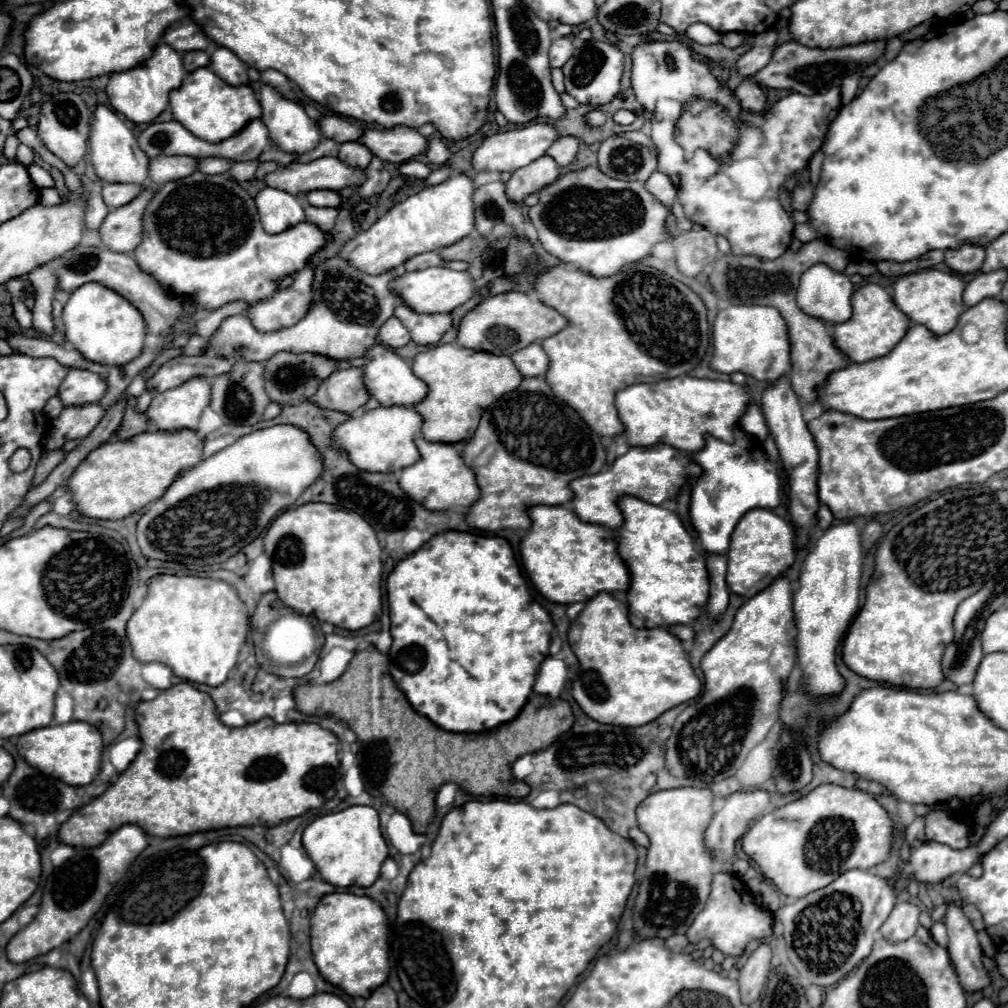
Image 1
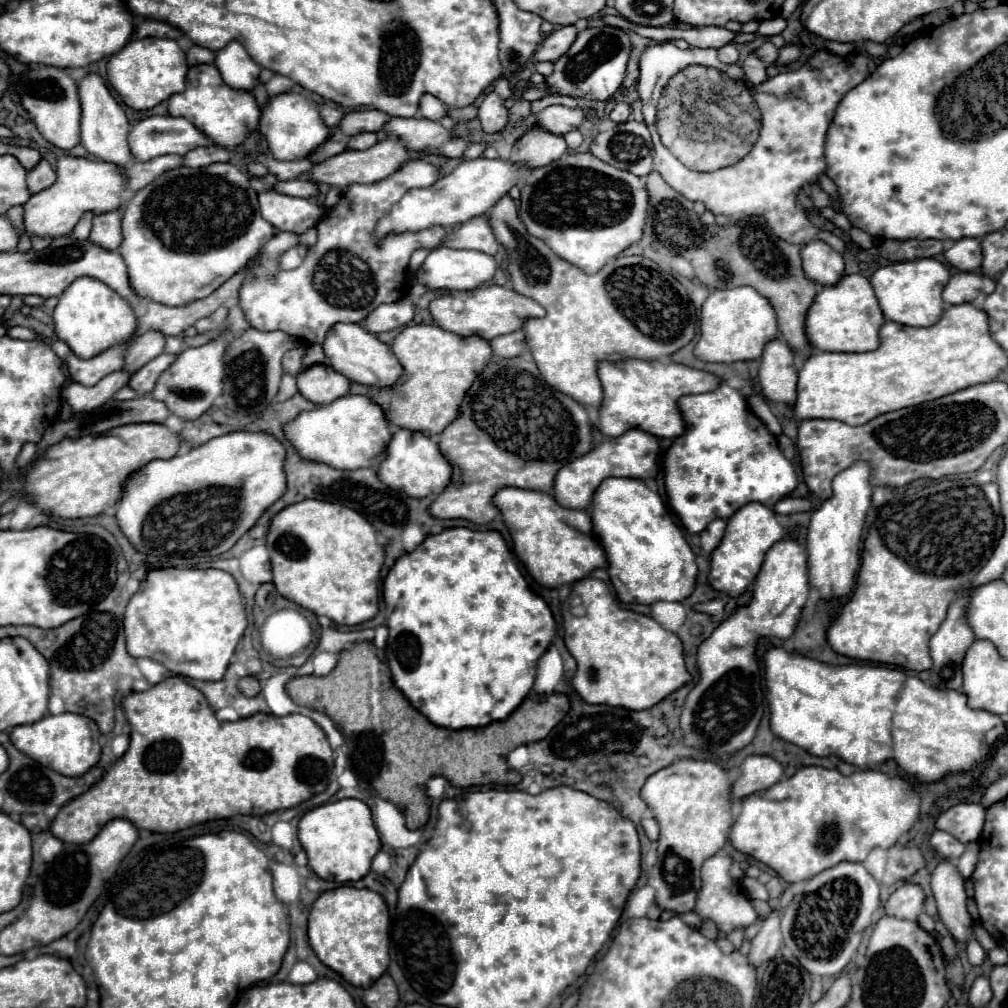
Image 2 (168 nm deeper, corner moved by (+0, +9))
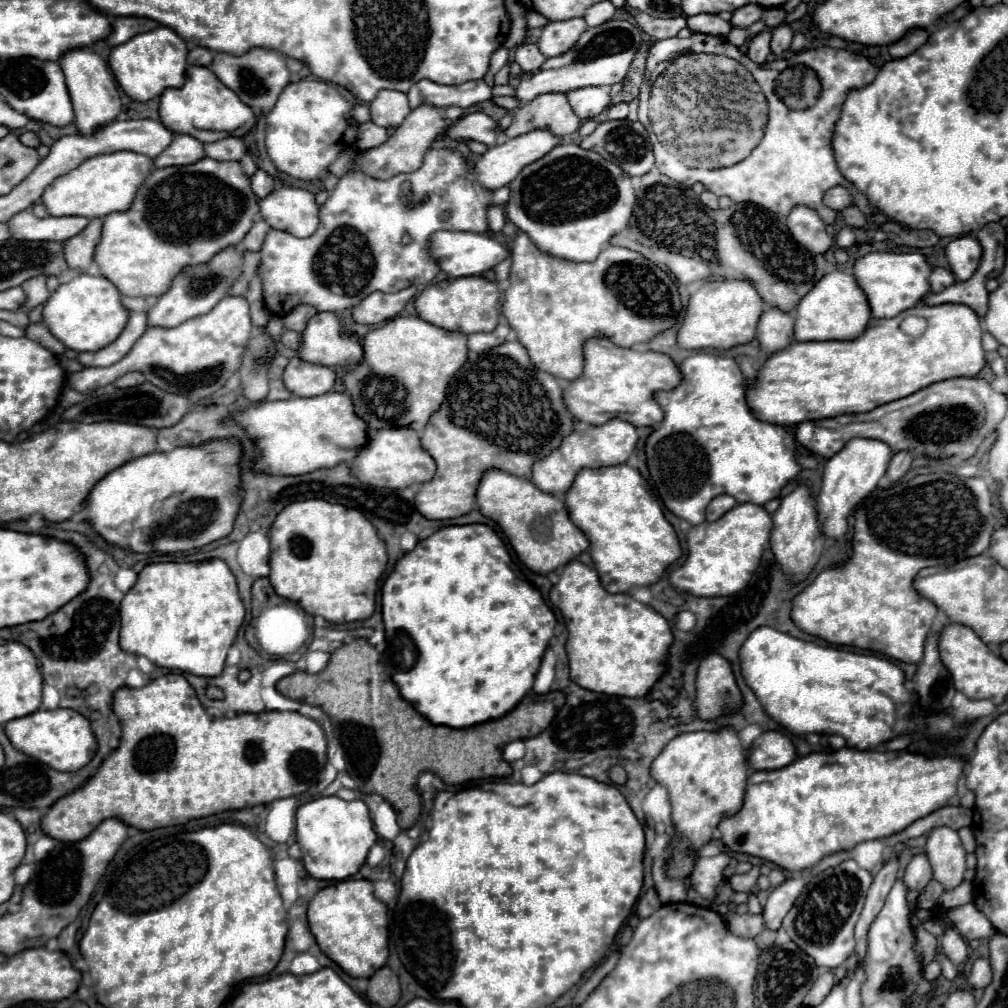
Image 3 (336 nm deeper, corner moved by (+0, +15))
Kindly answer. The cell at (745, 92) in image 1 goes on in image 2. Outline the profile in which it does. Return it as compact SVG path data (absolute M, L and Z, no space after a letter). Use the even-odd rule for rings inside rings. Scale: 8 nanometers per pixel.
M752 52L746 56L746 60L742 62L742 68L746 72L746 80L754 86L762 84L766 80L766 64Z

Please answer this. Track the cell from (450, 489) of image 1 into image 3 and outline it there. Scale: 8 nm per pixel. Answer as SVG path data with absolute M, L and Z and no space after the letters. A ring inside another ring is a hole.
M380 428L370 430L368 444L360 450L356 460L352 460L352 474L376 488L408 488L412 484L426 484L436 474L434 458L422 448L420 434L414 428Z

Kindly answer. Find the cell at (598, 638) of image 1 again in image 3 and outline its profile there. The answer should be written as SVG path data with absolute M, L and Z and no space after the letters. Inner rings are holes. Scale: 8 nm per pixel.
M572 560L564 566L560 574L560 600L558 600L558 584L550 590L550 600L554 600L568 626L568 662L570 662L570 678L578 686L590 692L602 692L610 696L626 696L626 698L642 698L646 696L654 684L668 670L668 648L672 644L672 630L664 616L660 616L654 608L648 608L636 602L630 594L608 594L598 578L598 572L578 560Z

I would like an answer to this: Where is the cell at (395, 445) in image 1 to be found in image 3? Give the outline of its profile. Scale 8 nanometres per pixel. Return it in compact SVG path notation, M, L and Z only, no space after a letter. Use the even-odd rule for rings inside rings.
M328 392L322 396L314 398L290 398L290 400L278 400L278 402L262 402L252 408L240 408L234 414L236 422L242 424L248 434L256 440L260 458L256 462L256 470L272 472L272 474L308 474L320 468L334 468L340 462L350 462L350 460L340 460L340 448L348 452L348 456L354 450L360 450L364 444L368 444L368 424L356 416L352 396L348 392Z

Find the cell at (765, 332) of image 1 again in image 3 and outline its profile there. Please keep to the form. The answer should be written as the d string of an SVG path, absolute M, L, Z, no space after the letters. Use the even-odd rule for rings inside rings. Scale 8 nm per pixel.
M746 280L706 282L690 296L686 318L678 332L678 344L684 350L730 350L740 344L750 344L756 338L756 326L764 310L766 304Z

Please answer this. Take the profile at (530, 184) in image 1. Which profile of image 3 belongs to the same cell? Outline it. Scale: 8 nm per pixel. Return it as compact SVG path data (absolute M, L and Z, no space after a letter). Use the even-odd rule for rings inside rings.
M566 94L538 96L532 102L520 106L514 114L506 136L522 136L534 130L548 130L558 138L566 138L580 128L580 120L568 108Z

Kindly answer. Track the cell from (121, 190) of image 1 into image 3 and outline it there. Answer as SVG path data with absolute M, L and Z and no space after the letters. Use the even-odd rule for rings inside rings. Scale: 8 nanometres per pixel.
M176 134L176 140L160 156L154 158L154 168L184 166L184 164L192 164L192 162L196 162L200 158L204 158L202 142L196 140L194 136Z

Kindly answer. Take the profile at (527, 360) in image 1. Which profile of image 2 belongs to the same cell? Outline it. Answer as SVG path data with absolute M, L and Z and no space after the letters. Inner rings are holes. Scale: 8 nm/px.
M516 330L512 334L506 334L506 336L500 336L500 338L492 338L490 340L490 348L492 348L492 354L500 356L500 358L520 356L526 350L524 332Z

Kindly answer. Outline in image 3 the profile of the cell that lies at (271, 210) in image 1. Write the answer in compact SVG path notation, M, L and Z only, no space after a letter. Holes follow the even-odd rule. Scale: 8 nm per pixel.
M282 186L260 200L260 214L270 228L294 234L298 238L312 236L320 224L320 206L314 194L302 188Z

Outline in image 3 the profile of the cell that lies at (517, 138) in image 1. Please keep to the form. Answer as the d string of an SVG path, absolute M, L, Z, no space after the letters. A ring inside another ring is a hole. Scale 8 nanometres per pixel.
M578 88L568 92L566 98L580 120L590 120L610 106L610 88Z

